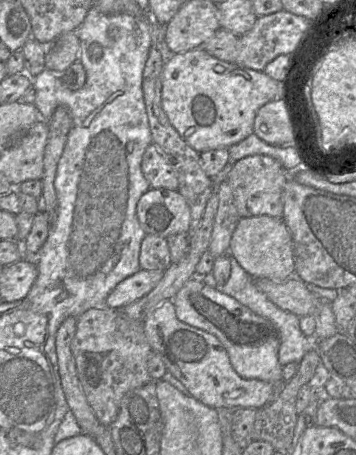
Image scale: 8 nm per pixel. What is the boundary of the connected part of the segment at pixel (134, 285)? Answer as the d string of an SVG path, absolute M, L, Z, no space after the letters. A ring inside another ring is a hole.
M144 270L121 281L108 295L105 306L111 309L122 309L148 294L161 281L165 271Z

